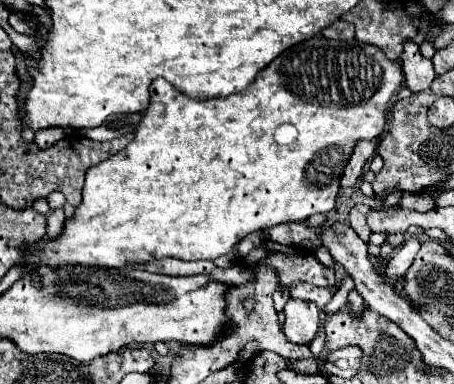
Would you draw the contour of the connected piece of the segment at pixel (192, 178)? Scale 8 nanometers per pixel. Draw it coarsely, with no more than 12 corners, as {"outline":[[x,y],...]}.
{"outline":[[313,36],[163,78],[21,264],[217,260],[327,214],[403,70]]}

